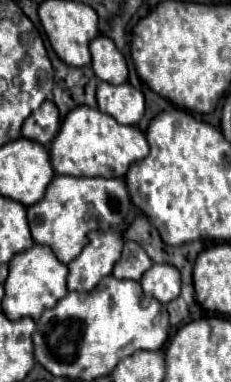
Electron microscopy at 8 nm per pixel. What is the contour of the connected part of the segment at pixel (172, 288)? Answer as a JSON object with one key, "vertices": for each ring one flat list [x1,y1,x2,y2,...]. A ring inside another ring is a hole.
{"vertices":[[153,263,141,277,141,287,147,299,157,299,159,303,173,301,181,291,179,271,167,263]]}

